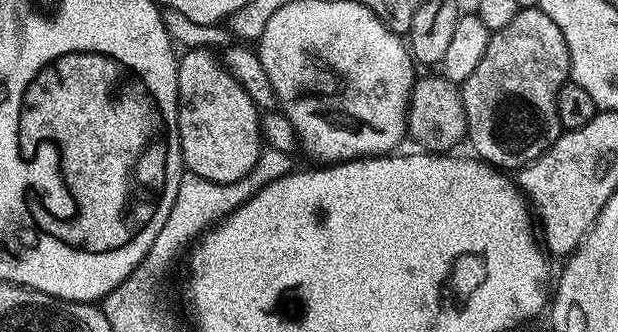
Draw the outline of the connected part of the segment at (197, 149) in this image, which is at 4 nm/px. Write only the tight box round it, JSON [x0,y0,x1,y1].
[178,50,264,185]

